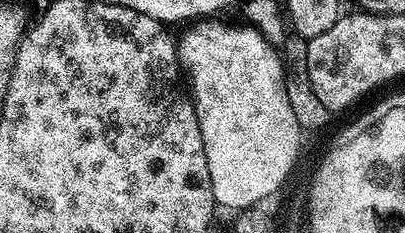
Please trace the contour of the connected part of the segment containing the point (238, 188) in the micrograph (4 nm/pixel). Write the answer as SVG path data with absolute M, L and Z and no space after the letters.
M203 18L192 23L190 28L177 42L177 58L178 65L185 71L189 72L191 80L191 99L193 108L196 110L196 118L199 122L200 134L203 137L204 153L207 155L207 166L211 173L212 194L214 203L221 207L233 208L232 210L240 210L251 206L252 204L260 204L270 199L272 192L277 192L281 188L281 183L289 176L289 171L293 168L293 163L297 160L297 151L301 148L301 136L303 130L299 126L299 122L295 122L295 114L291 110L291 102L287 102L287 86L285 85L285 66L279 55L278 49L269 45L270 37L266 33L258 30L256 27L250 26L248 23L241 24L223 24L217 20L219 18Z

